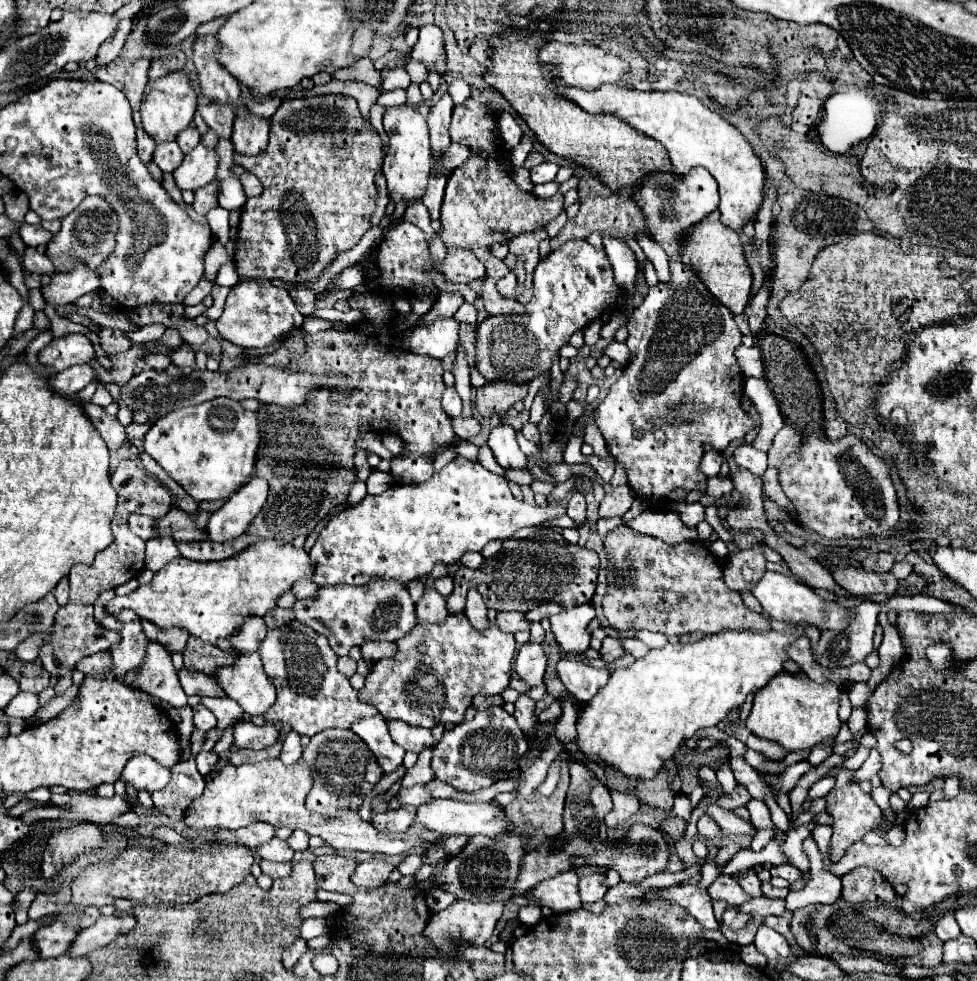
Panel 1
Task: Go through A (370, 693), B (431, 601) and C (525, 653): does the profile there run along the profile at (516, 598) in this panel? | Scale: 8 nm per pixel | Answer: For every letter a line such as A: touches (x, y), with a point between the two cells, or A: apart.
A: touches (456, 614)
B: touches (446, 606)
C: apart

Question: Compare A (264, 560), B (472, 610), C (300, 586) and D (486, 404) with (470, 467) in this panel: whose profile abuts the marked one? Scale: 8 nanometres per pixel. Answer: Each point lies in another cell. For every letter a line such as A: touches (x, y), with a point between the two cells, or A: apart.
A: touches (311, 564)
B: apart
C: touches (314, 582)
D: apart

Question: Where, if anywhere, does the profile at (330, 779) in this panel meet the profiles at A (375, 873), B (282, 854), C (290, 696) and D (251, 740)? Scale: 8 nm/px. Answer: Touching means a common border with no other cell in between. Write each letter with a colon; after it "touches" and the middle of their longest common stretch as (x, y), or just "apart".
A: apart
B: apart
C: touches (331, 727)
D: apart

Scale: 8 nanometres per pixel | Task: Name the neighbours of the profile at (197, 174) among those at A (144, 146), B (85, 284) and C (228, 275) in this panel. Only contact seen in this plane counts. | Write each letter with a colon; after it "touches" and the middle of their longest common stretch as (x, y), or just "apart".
A: apart
B: apart
C: apart

